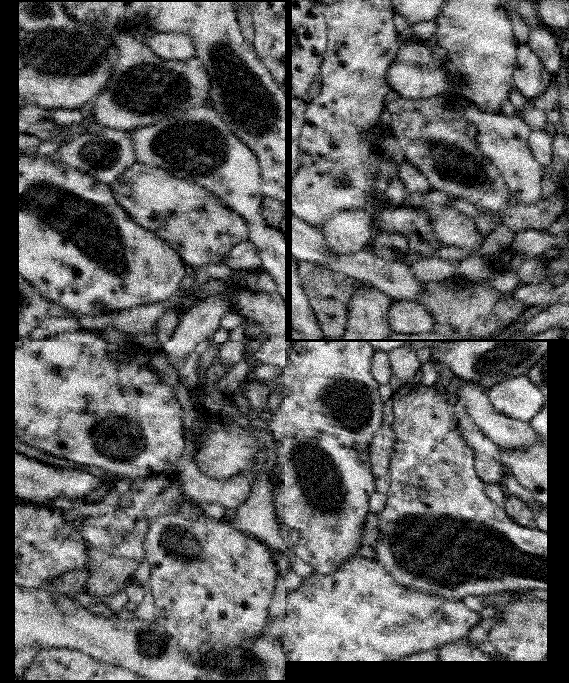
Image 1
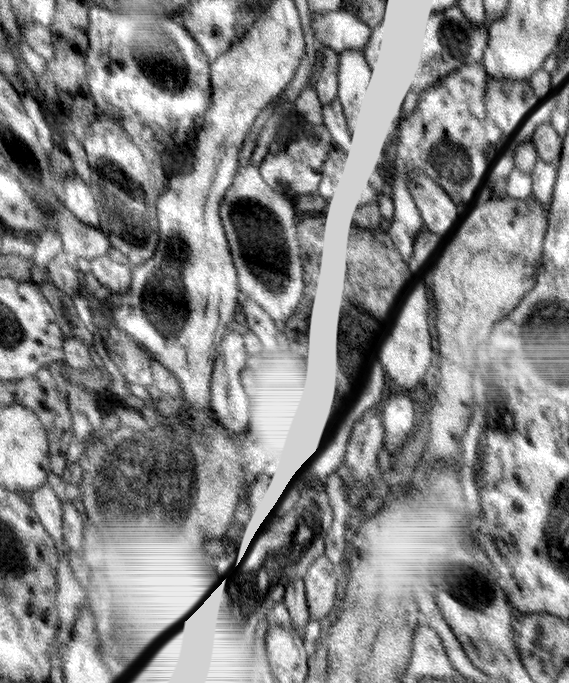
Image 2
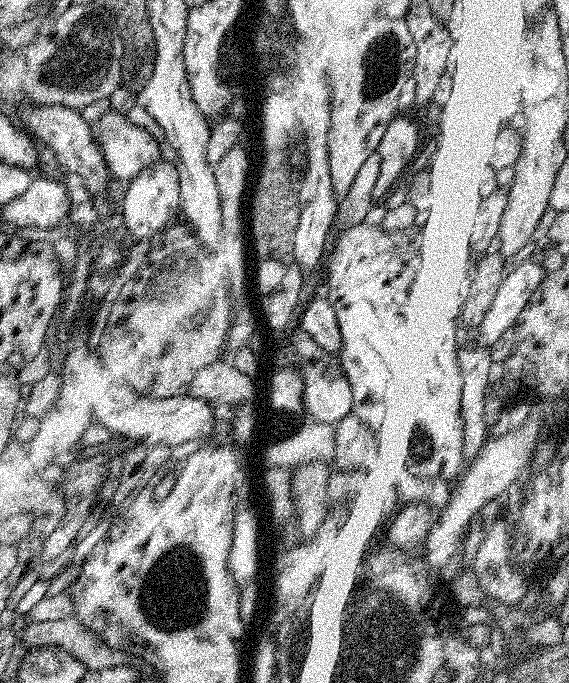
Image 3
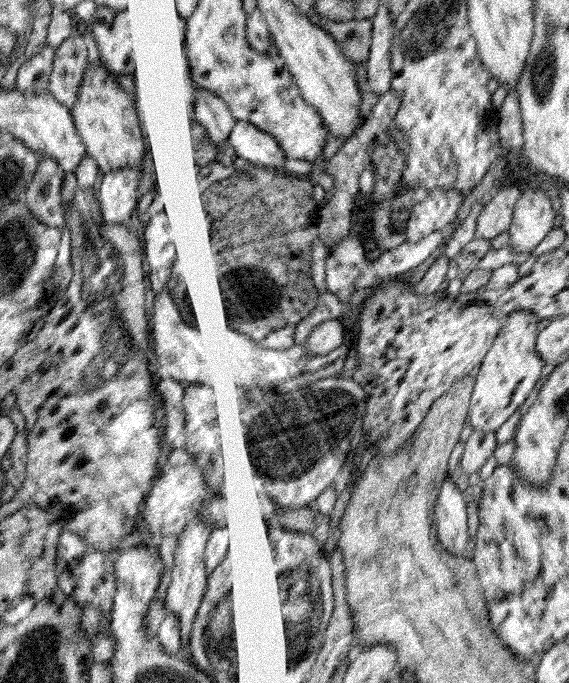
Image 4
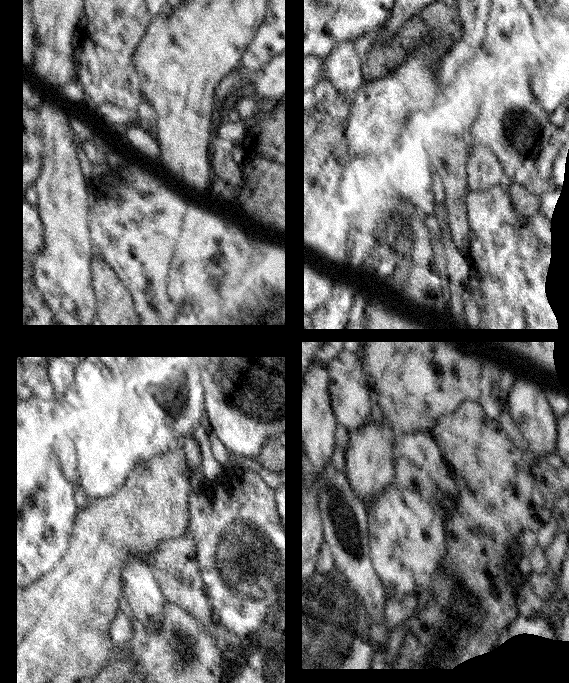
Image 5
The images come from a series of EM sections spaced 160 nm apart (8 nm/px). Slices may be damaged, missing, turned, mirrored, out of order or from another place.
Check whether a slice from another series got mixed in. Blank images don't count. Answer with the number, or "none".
1

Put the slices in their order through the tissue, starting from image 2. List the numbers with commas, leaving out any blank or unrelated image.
2, 4, 5, 3

